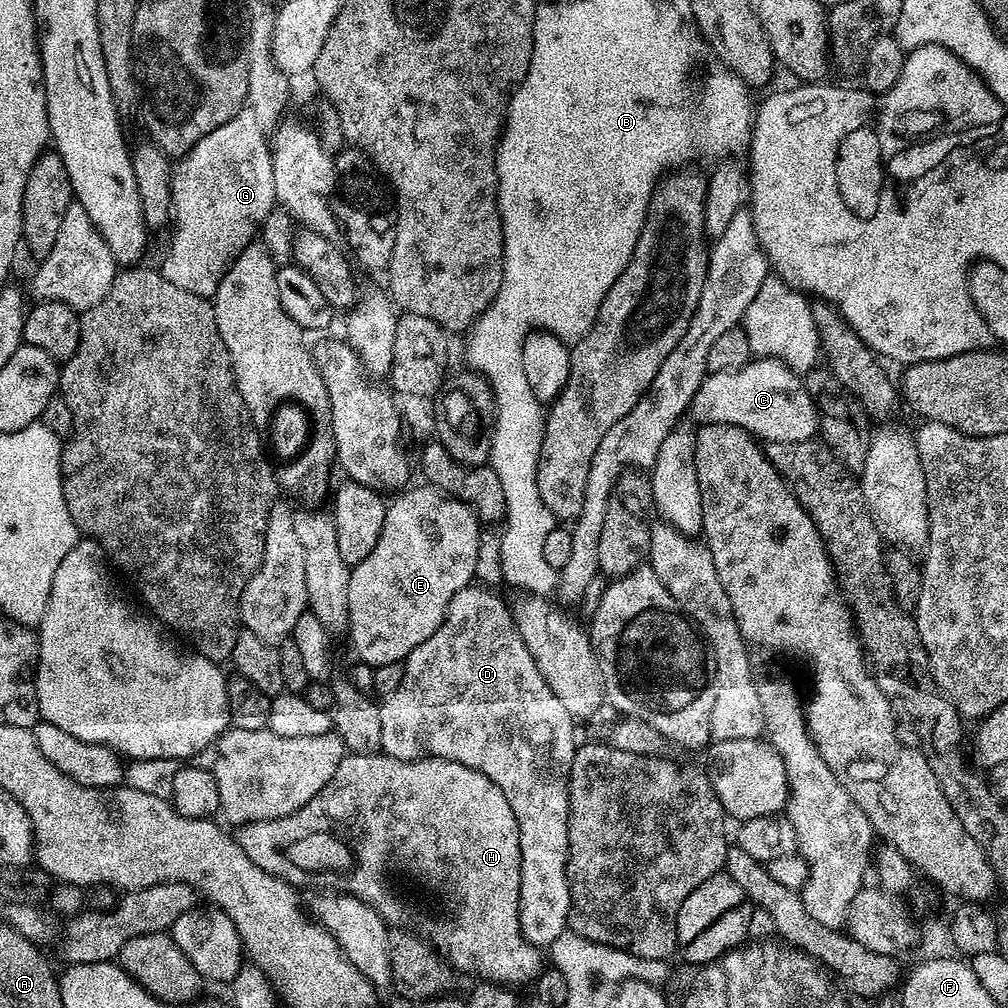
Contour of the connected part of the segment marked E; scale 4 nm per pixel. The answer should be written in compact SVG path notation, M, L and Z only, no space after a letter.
M435 486L423 487L409 487L393 499L397 499L393 504L391 501L387 505L382 534L374 550L370 550L370 554L366 554L366 558L351 569L348 632L352 636L352 648L359 663L375 666L399 664L407 660L418 645L426 642L426 638L430 638L430 634L442 626L454 594L473 583L472 575L480 560L480 517L472 505L463 504L455 496L441 492Z

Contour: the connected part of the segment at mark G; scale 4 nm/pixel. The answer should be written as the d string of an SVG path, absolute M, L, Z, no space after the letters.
M245 106L240 109L238 114L234 114L234 118L230 118L230 122L218 126L218 130L210 130L210 134L203 136L186 155L179 157L179 159L175 161L172 170L172 210L176 229L172 232L172 241L168 244L168 253L165 254L164 261L158 264L158 271L161 272L167 280L174 282L174 286L182 286L182 290L190 290L190 294L198 294L199 296L207 296L209 298L215 297L218 286L220 285L221 276L228 271L236 255L238 255L247 244L253 243L260 225L263 224L268 213L273 211L276 203L277 198L276 191L274 190L274 170L272 169L272 149L270 147L270 140L262 130L262 126L258 126L258 118L254 114L254 110L250 110Z

